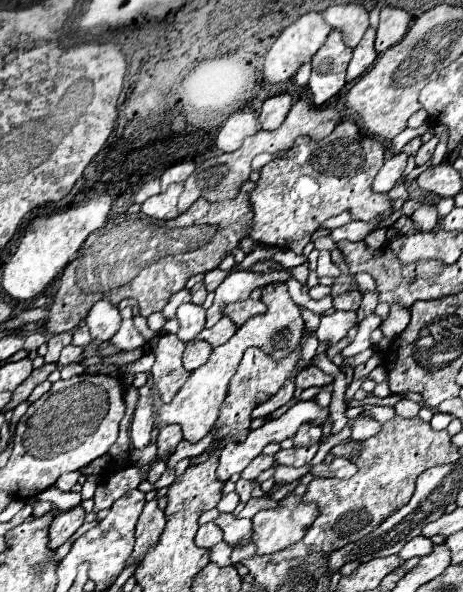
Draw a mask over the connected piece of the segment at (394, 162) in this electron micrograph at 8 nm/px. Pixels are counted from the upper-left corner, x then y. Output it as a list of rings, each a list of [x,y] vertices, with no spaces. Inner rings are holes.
[[[404,152],[388,158],[384,162],[384,166],[378,170],[378,174],[376,174],[374,182],[372,182],[372,190],[376,190],[376,192],[388,192],[396,184],[396,180],[402,176],[402,172],[406,168],[406,158],[408,156]]]

